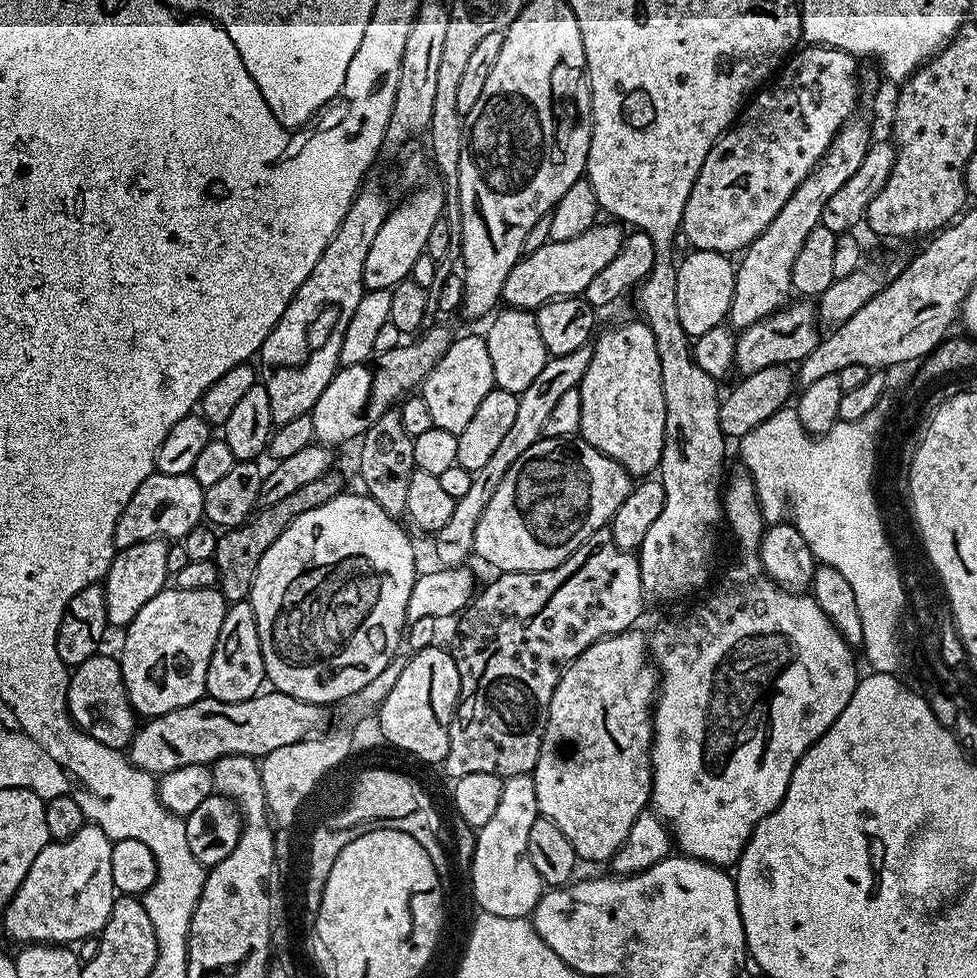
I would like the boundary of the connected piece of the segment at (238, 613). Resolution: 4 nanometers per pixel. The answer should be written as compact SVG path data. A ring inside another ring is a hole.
M251 603L228 604L222 630L218 630L218 642L210 658L206 674L206 693L218 702L242 702L257 695L265 687L264 659L258 638L258 622L254 618Z

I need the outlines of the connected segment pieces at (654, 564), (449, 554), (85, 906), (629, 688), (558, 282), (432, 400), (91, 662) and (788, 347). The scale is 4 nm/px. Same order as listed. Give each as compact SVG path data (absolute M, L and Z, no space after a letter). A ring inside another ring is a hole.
M664 254L657 255L656 265L650 274L638 286L635 293L640 303L643 323L654 334L654 342L658 346L658 358L662 370L662 390L666 402L666 426L664 427L663 452L660 455L658 479L666 493L666 503L657 521L647 530L645 538L637 553L639 574L642 578L643 592L647 599L676 600L709 583L712 552L714 550L714 530L721 525L723 519L722 489L724 485L724 456L726 454L726 437L722 434L718 422L721 393L716 393L717 377L706 374L702 366L698 366L694 355L694 344L682 330L682 321L678 318L678 282L676 281L677 265Z
M588 346L574 350L571 354L553 356L548 359L546 366L542 366L542 374L538 374L538 378L534 378L534 382L530 382L530 386L526 386L526 390L519 393L518 415L515 416L510 431L502 438L501 444L494 449L494 455L472 474L472 481L466 495L456 500L454 514L450 514L450 522L446 522L446 526L442 526L442 530L435 533L436 556L440 559L437 561L443 567L461 567L467 561L464 559L468 555L470 557L473 555L474 530L478 526L478 518L482 518L482 510L486 510L486 502L494 498L494 490L498 490L498 482L506 478L506 470L510 470L510 466L514 466L514 462L522 458L523 452L530 450L530 446L534 446L534 442L538 442L544 436L546 418L550 418L562 394L566 394L566 390L571 388L580 387L580 379L586 374L591 357L592 348Z
M86 822L74 838L50 842L34 858L34 866L22 878L22 886L14 894L8 908L2 914L4 932L12 940L17 940L17 945L25 944L63 944L75 945L75 940L84 940L87 936L99 937L100 931L106 926L110 918L110 910L114 899L112 887L112 871L110 870L110 854L113 841L102 831L97 824Z
M637 630L619 632L613 636L607 636L604 640L594 642L585 652L574 661L560 676L558 686L550 698L550 710L548 721L544 727L542 746L538 754L536 768L531 772L534 778L534 794L540 807L539 815L545 816L566 838L570 838L570 846L574 846L577 857L584 860L611 861L612 855L626 842L626 834L630 834L630 826L649 807L652 798L652 710L658 691L658 669L650 655L650 640Z
M597 222L590 230L586 230L586 234L578 234L578 238L566 238L566 242L549 240L538 250L521 256L514 270L510 270L510 278L506 278L503 303L509 308L535 310L559 296L583 294L586 286L590 286L590 278L599 274L624 244L625 229L619 223L608 223L612 224Z
M483 335L460 336L453 339L452 345L438 358L434 370L424 379L422 394L430 410L432 427L450 430L459 434L466 430L470 418L478 411L482 398L490 394L495 385L494 362L490 362L488 341Z
M95 654L71 669L68 677L68 712L81 732L106 746L124 750L136 735L138 714L128 697L119 659L115 655L102 655Z
M800 302L804 304L789 303L787 306L775 312L773 316L768 316L764 320L751 324L748 328L743 329L736 336L736 363L735 371L741 377L750 374L758 374L758 370L766 370L770 366L795 365L797 362L806 358L810 350L820 343L821 333L816 333L818 329L818 312L811 303Z

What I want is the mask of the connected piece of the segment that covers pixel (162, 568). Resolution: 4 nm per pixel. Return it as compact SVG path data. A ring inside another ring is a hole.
M143 540L129 548L121 548L112 560L108 575L102 581L105 594L108 624L114 629L123 629L132 623L132 619L154 598L163 592L169 583L170 575L166 568L166 556L169 548L167 540Z

